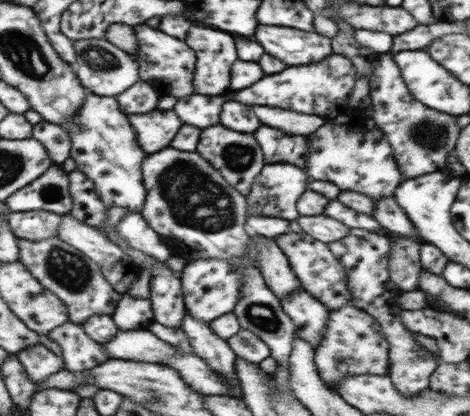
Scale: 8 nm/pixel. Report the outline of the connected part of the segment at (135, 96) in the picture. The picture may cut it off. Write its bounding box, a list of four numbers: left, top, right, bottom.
[116,79,161,115]

